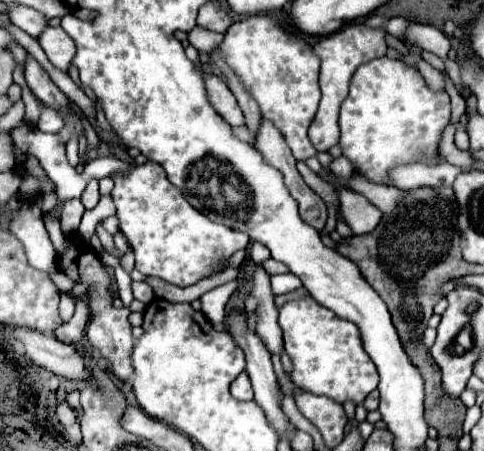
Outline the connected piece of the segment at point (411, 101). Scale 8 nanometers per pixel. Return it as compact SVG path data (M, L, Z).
M378 57L358 67L350 81L350 93L340 107L342 137L338 145L358 175L382 185L392 167L442 163L438 143L448 123L450 95L446 91L432 91L420 71L404 61Z

